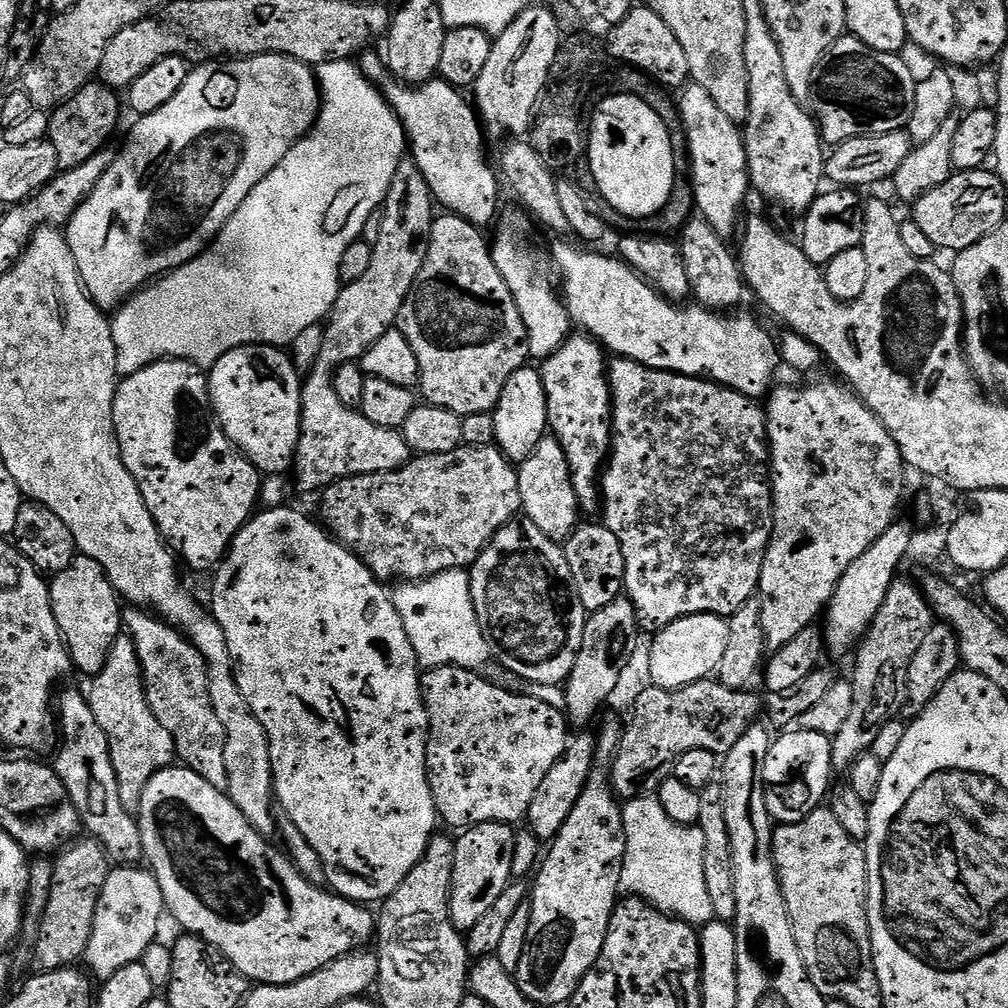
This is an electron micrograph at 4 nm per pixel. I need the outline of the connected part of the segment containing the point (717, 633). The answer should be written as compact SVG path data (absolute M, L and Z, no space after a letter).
M698 614L687 616L655 633L656 641L652 644L652 653L648 656L648 672L652 675L651 683L657 688L683 688L699 680L709 679L719 669L722 654L726 654L728 645L728 620L722 616Z

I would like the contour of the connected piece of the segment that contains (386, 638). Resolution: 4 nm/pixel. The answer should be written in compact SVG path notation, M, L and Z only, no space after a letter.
M291 506L257 511L252 519L245 524L243 530L233 538L232 544L228 548L228 555L220 561L218 567L215 569L214 575L216 575L216 581L212 584L212 604L210 603L210 611L212 615L216 617L218 626L222 626L222 630L226 634L226 640L230 646L230 654L236 665L236 681L244 696L246 696L250 702L250 710L254 710L258 722L262 722L262 726L268 735L270 758L272 759L272 774L276 778L276 798L279 807L282 810L282 807L284 807L285 812L289 815L288 818L290 822L298 826L298 830L302 830L306 842L310 842L310 846L314 846L314 850L318 850L322 862L328 867L328 884L334 889L336 895L344 896L348 900L354 900L357 904L368 906L373 903L371 900L383 902L388 899L390 894L394 894L394 890L398 890L402 878L406 878L406 874L410 874L410 870L414 870L414 866L418 866L418 862L422 858L426 846L432 841L433 835L437 831L436 824L438 825L438 817L436 814L436 803L434 802L434 794L432 793L432 783L428 781L428 711L424 705L424 693L420 691L422 669L418 658L414 654L414 646L406 634L406 626L402 622L402 618L396 609L395 599L390 595L390 592L384 589L387 587L385 587L381 581L377 580L376 575L374 575L350 549L344 547L335 536L325 531L317 521L316 524L310 517L303 516L300 512L295 512Z

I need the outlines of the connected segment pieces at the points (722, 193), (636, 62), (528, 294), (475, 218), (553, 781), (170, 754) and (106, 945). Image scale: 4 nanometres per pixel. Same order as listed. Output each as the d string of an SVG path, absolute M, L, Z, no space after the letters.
M694 82L689 83L679 93L678 107L680 117L684 123L684 133L688 136L687 159L689 161L692 160L690 183L692 185L692 191L696 194L696 208L702 219L710 226L714 226L714 230L719 236L725 238L731 237L731 232L735 228L737 231L738 225L742 220L740 207L743 206L748 192L750 193L748 159L746 158L744 137L741 129L734 122L730 122L730 118L726 118L726 114L722 114L722 110L718 110L718 105L714 102L714 98L710 98L710 94L706 94L706 90L702 90L702 86L698 86Z
M647 6L632 8L630 14L626 14L626 18L622 18L622 22L615 24L609 32L612 33L608 36L608 44L606 40L606 52L607 55L609 52L616 62L629 68L640 69L668 90L680 90L689 83L690 62L686 62L682 45L678 38L674 38L674 30L670 30L670 26L666 26L666 22L662 22L662 18L654 14L654 10Z
M516 216L513 220L505 222L504 229L500 232L500 241L492 248L492 257L502 278L506 278L506 286L510 286L518 302L518 314L522 314L522 322L528 331L528 355L533 361L542 362L564 345L574 325L572 317L568 314L568 306L564 303L557 285L556 288L552 285L554 268L549 257L547 260L538 249L531 248L520 237L520 232L528 228L529 217L524 216Z
M368 50L359 57L358 63L364 77L376 85L384 93L389 108L396 112L396 116L402 122L407 147L410 149L411 159L415 160L418 170L426 178L426 182L432 191L432 199L441 209L449 213L466 218L470 223L477 226L485 226L496 216L496 207L500 200L496 195L502 189L501 181L495 167L488 165L488 156L484 153L484 140L486 132L482 127L482 121L473 105L463 100L461 89L452 87L451 84L439 78L427 80L424 84L409 86L396 79L388 70L383 55L380 56L373 50Z
M584 732L581 736L571 737L568 749L564 751L562 758L558 758L558 762L554 762L550 774L542 778L542 786L538 786L538 794L534 794L534 802L530 802L526 824L542 842L551 842L562 830L562 826L566 826L566 818L570 818L570 810L574 810L578 798L582 798L582 790L596 766L598 740L593 733L592 736Z
M122 634L117 638L106 666L102 666L97 676L91 677L90 684L92 692L87 693L87 698L92 703L94 718L98 718L98 726L106 730L108 753L112 755L114 770L118 774L122 802L129 806L139 805L140 796L151 779L163 768L173 767L177 755L170 730L166 730L166 726L154 718L140 669L138 650L131 636Z
M113 867L106 878L106 886L102 886L90 942L84 951L83 963L87 971L97 981L103 982L117 970L122 970L122 966L139 964L148 947L157 943L160 919L165 919L165 916L164 895L147 867Z

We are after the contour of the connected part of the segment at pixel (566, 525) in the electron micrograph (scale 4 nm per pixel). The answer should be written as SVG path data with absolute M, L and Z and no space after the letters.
M548 434L538 446L534 446L534 454L519 465L520 473L520 507L523 515L546 534L546 538L563 542L572 535L577 524L582 520L582 509L574 494L572 475L566 462L566 454L556 437Z

